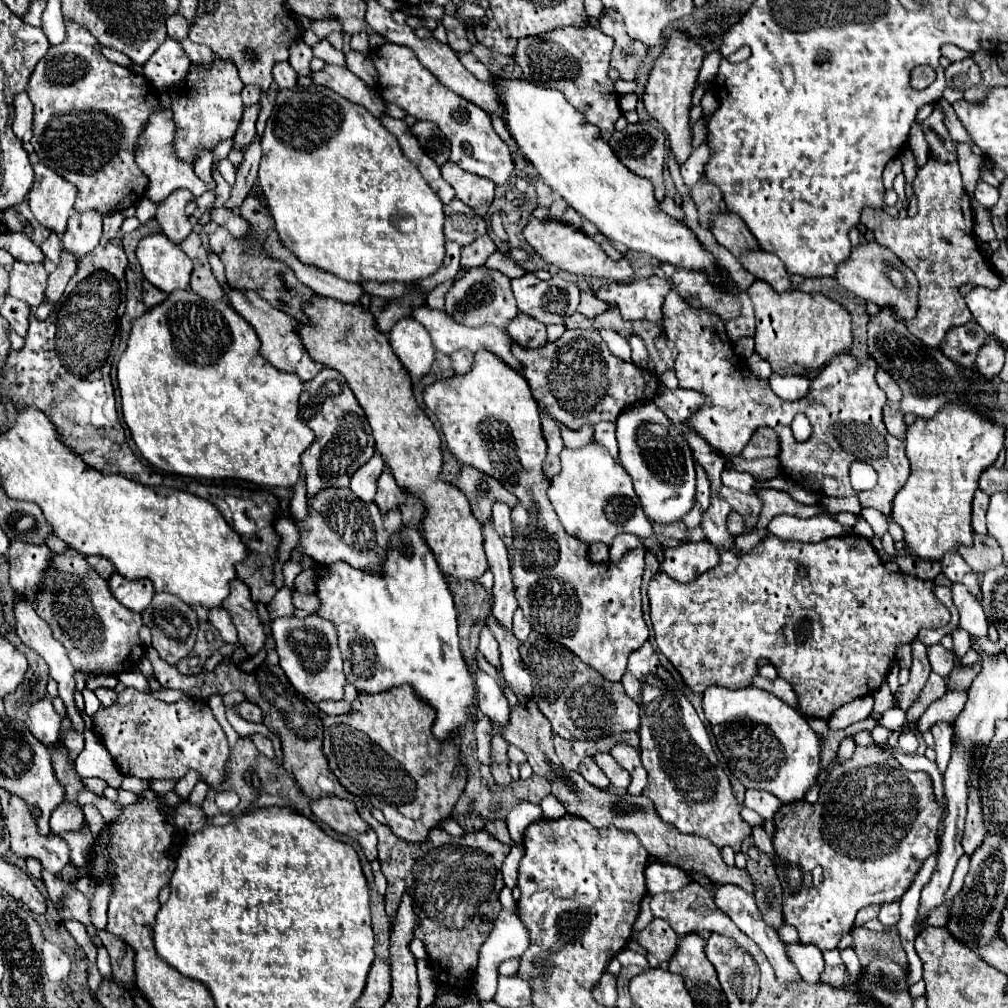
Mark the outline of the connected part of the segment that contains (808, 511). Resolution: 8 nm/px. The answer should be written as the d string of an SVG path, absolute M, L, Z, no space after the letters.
M761 489L757 492L761 501L763 501L763 509L759 515L758 524L754 529L763 529L767 527L768 523L775 517L775 515L793 515L793 517L799 517L799 519L809 519L813 515L819 515L819 513L825 513L821 509L817 509L815 505L803 505L803 503L797 503L793 501L785 491L777 491L777 489Z

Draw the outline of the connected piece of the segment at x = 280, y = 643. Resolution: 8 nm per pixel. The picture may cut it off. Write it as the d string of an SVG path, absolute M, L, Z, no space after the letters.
M307 615L305 619L297 617L279 617L271 625L271 633L277 641L279 665L285 671L291 685L305 695L309 701L319 703L325 699L341 701L345 695L345 673L343 673L343 657L337 645L337 629L331 621L319 615Z

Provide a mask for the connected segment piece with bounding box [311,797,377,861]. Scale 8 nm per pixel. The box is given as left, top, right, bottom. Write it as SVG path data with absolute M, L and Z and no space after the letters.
M323 797L311 803L311 811L317 815L317 819L327 823L339 835L347 835L355 839L361 845L367 861L377 859L377 835L359 817L351 801L343 801L337 797Z

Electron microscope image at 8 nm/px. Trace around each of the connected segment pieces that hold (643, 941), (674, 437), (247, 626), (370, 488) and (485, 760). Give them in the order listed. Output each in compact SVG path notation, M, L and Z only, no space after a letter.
M653 919L643 931L639 931L633 941L647 951L647 961L651 967L659 967L661 963L669 961L677 949L677 933L665 925L661 919Z
M645 401L631 405L621 413L617 419L617 441L619 463L631 475L645 515L657 523L683 519L695 503L695 463L681 431L653 401Z
M239 579L231 581L231 593L223 601L223 609L231 615L243 649L247 651L249 657L255 657L265 645L265 631L257 607L251 599L249 587L243 581Z
M375 453L361 469L357 469L351 477L351 485L349 489L361 497L361 501L369 503L375 499L375 493L377 493L377 477L383 473L383 459L379 453Z
M481 719L479 725L475 725L475 735L477 735L477 757L481 765L491 767L493 759L491 759L491 739L493 739L493 723L489 719Z

